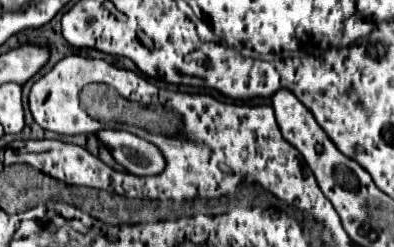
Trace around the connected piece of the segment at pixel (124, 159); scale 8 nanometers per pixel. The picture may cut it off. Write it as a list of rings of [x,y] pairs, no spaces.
[[[101,130],[97,138],[111,150],[113,158],[135,176],[155,176],[165,168],[159,148],[127,130]]]

